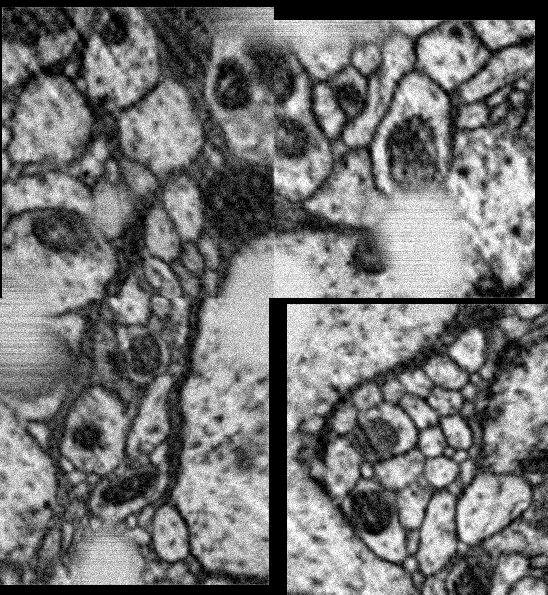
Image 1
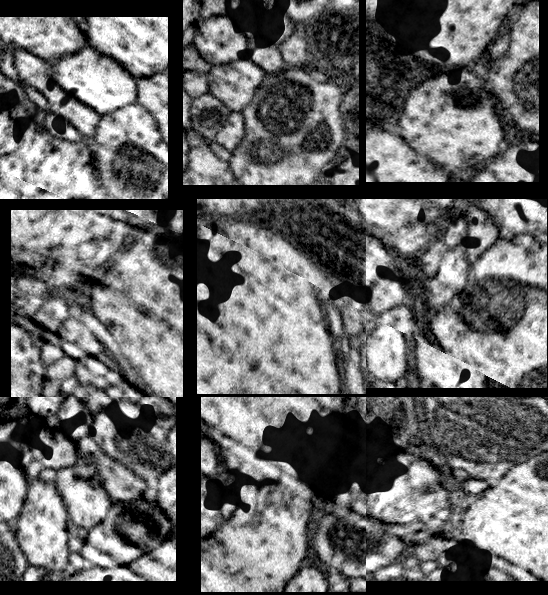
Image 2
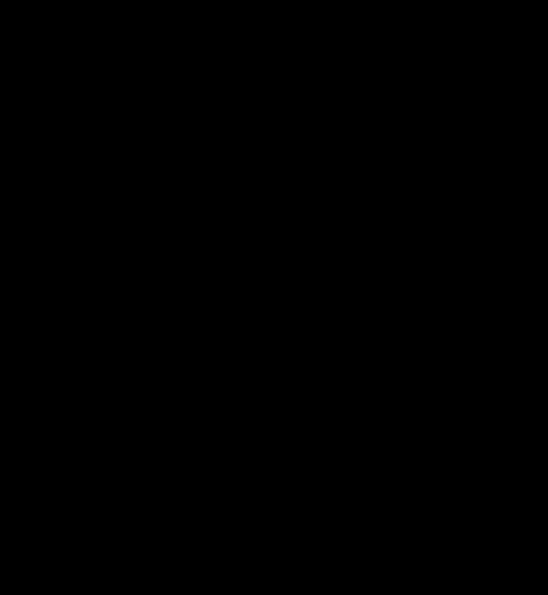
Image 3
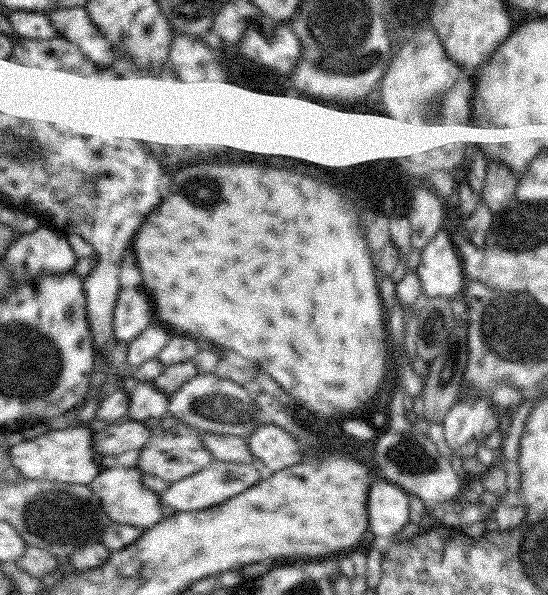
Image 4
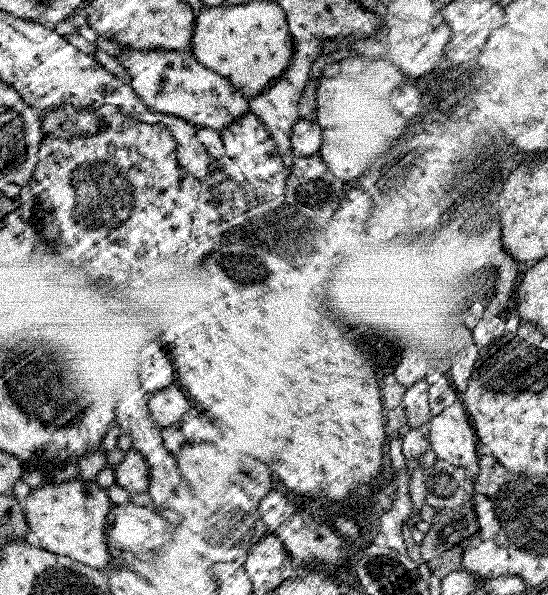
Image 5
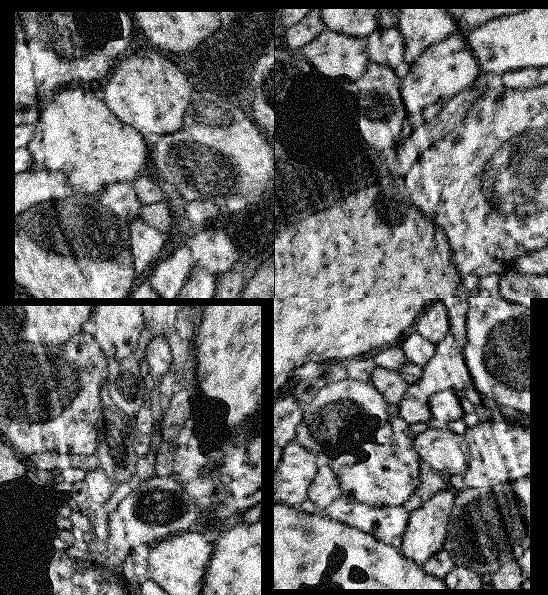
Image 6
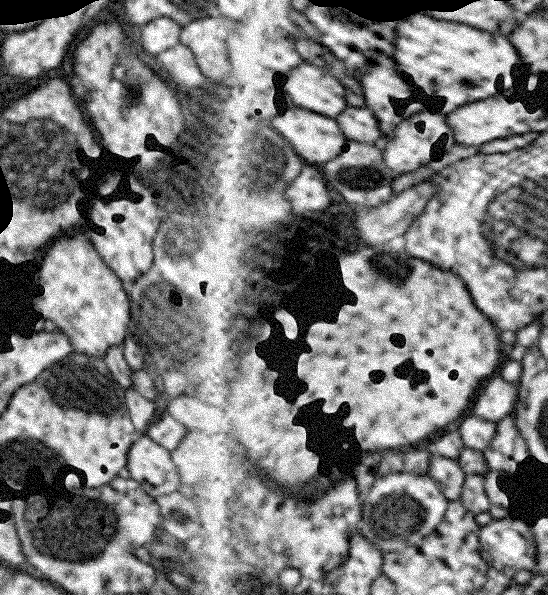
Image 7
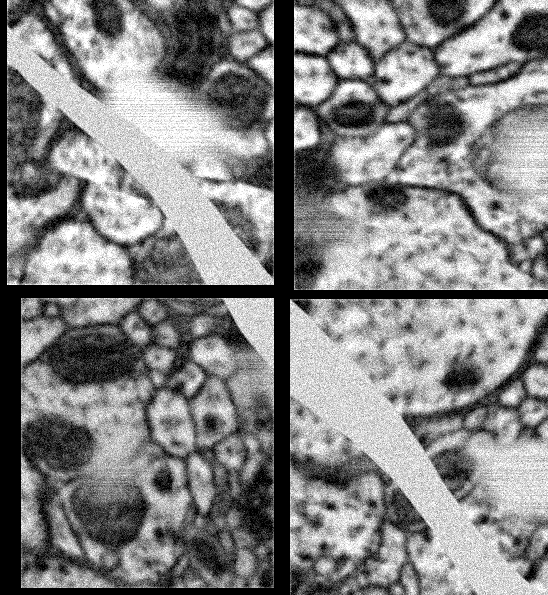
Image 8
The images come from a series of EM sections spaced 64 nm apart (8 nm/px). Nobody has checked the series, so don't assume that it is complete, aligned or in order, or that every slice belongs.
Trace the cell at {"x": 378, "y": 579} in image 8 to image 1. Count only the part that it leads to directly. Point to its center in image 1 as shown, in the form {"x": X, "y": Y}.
{"x": 344, "y": 463}

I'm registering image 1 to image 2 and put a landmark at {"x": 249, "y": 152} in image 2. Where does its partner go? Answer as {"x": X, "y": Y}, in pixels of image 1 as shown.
{"x": 305, "y": 139}

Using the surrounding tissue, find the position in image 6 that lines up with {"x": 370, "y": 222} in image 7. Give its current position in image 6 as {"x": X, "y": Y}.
{"x": 382, "y": 158}

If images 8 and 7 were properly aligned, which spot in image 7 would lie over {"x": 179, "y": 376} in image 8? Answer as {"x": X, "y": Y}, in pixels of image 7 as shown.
{"x": 161, "y": 431}

